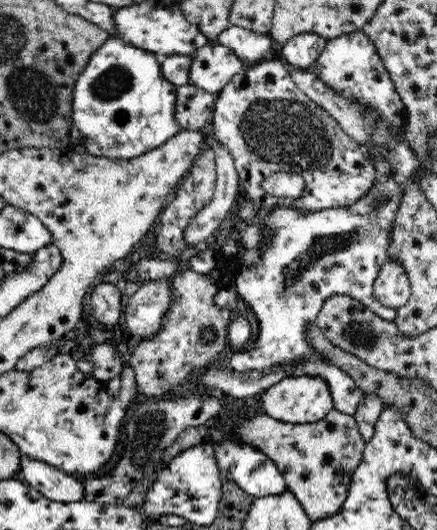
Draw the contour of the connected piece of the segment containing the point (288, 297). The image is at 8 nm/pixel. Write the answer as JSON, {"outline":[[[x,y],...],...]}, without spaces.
{"outline":[[[365,153],[374,165],[374,169],[380,179],[376,181],[370,190],[362,198],[359,198],[352,206],[332,207],[319,211],[300,211],[294,207],[278,205],[267,210],[265,217],[260,220],[266,228],[266,237],[263,245],[262,260],[254,266],[242,266],[233,276],[233,284],[242,301],[250,306],[259,324],[259,333],[256,341],[250,341],[242,350],[236,351],[230,356],[229,367],[236,372],[250,370],[268,370],[274,366],[288,368],[293,366],[291,374],[304,374],[317,376],[326,381],[333,398],[333,408],[353,416],[356,408],[360,406],[363,390],[355,383],[355,380],[344,373],[341,368],[324,361],[317,350],[308,343],[306,332],[308,324],[316,321],[318,312],[322,310],[324,302],[332,295],[344,294],[350,298],[363,302],[370,310],[380,317],[393,321],[397,316],[397,310],[386,307],[374,297],[373,284],[381,267],[388,261],[390,250],[390,228],[396,218],[396,210],[400,208],[400,198],[404,198],[404,187],[400,185],[396,173],[391,170],[390,164],[385,160],[378,160],[375,155]]]}

